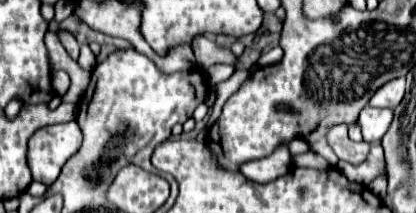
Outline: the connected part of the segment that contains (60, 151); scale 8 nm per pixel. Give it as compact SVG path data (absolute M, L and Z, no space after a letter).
M76 121L48 125L38 129L28 143L28 165L32 179L52 185L66 159L70 159L82 143L82 131Z

